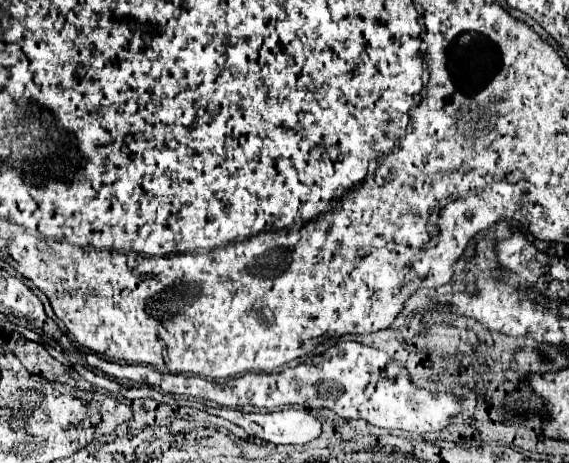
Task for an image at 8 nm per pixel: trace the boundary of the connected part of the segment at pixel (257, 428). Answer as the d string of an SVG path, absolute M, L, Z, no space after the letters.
M282 409L274 413L244 413L244 411L234 411L238 417L238 425L272 443L280 445L290 445L290 443L308 443L320 435L320 421L312 417L306 411L300 409Z

